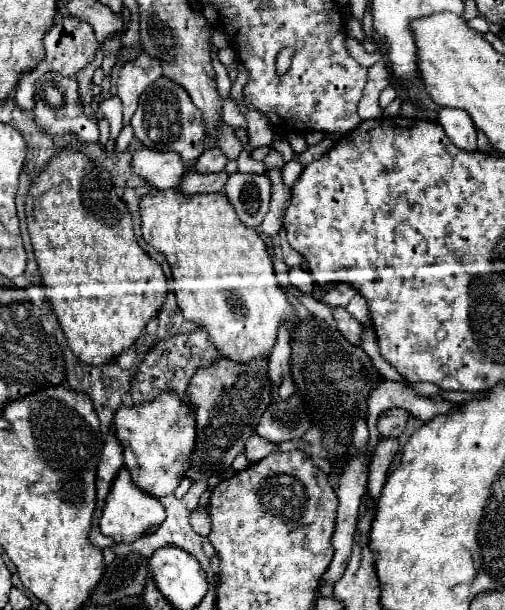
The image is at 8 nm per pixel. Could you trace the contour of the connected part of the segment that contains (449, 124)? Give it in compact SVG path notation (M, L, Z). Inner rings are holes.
M440 109L438 123L444 127L450 141L462 151L476 151L476 127L466 111L460 109Z

